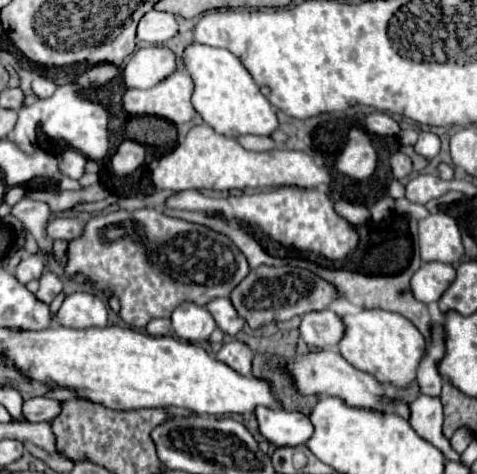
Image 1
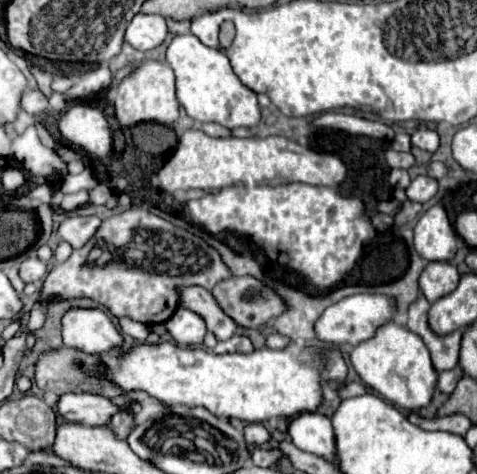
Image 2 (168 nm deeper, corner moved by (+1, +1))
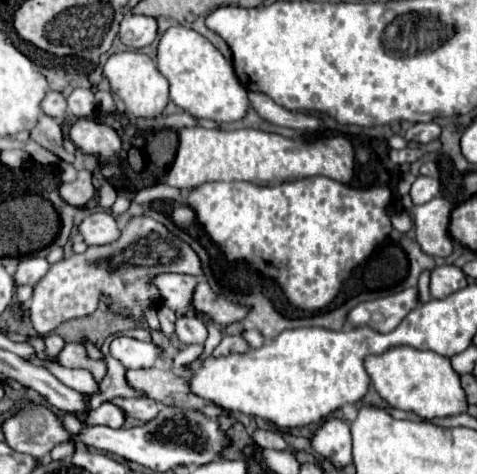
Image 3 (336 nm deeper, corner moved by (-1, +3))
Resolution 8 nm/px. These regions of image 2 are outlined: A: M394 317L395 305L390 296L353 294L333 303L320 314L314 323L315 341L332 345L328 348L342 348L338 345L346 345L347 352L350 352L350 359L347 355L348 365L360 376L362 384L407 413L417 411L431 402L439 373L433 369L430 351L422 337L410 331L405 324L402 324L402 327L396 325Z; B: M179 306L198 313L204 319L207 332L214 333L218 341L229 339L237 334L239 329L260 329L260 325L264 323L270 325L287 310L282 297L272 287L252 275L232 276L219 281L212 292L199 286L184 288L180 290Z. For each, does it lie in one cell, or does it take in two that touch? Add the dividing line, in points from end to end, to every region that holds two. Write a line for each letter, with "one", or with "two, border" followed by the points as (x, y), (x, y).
A: two, border (393, 319), (384, 322), (366, 340), (361, 340), (348, 348)
B: two, border (211, 292), (217, 304), (239, 328)

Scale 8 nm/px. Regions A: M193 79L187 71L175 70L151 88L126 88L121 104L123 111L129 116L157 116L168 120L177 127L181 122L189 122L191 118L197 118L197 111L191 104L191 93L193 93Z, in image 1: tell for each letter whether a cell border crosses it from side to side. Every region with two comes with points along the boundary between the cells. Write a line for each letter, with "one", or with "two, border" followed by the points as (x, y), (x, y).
A: one

